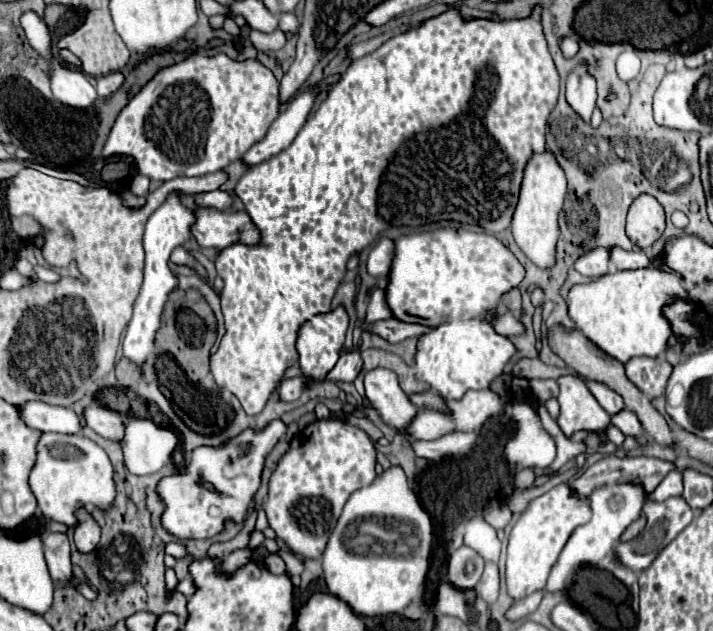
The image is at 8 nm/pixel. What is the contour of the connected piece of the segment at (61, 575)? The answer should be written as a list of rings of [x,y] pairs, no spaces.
[[[56,532],[56,534],[44,534],[44,554],[48,562],[50,576],[56,586],[68,586],[68,580],[72,576],[72,564],[70,564],[70,540],[68,534]]]

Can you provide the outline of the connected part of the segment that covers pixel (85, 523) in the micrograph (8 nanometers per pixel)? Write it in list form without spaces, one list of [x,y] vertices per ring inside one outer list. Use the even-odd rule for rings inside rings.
[[[80,506],[76,510],[76,526],[74,526],[74,544],[80,552],[92,552],[100,542],[100,526],[96,526],[94,516]]]

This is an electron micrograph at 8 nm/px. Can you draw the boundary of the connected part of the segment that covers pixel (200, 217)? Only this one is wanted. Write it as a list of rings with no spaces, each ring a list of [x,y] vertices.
[[[196,210],[196,224],[192,236],[204,248],[224,250],[232,242],[244,242],[244,246],[256,246],[260,242],[260,230],[246,212],[218,212]]]

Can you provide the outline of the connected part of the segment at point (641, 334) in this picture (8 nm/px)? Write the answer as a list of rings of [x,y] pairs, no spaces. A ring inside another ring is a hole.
[[[652,266],[640,270],[618,270],[608,272],[592,282],[572,286],[568,292],[568,316],[572,318],[576,328],[582,330],[582,334],[592,340],[600,350],[620,362],[628,362],[634,356],[658,356],[666,350],[666,340],[670,338],[672,330],[668,326],[668,320],[662,316],[662,306],[670,304],[676,296],[688,298],[688,292],[674,272]]]

